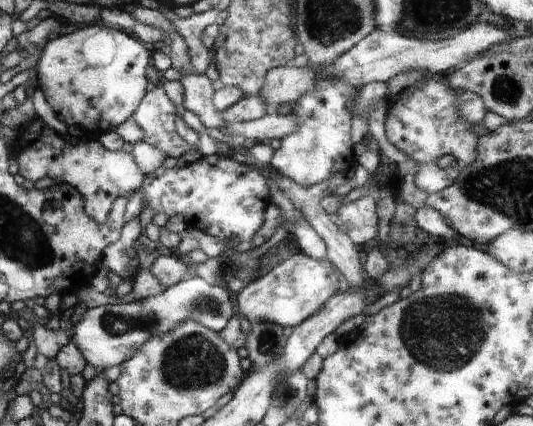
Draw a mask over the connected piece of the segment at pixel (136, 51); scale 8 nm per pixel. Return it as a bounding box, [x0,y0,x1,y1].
[36,22,152,136]

